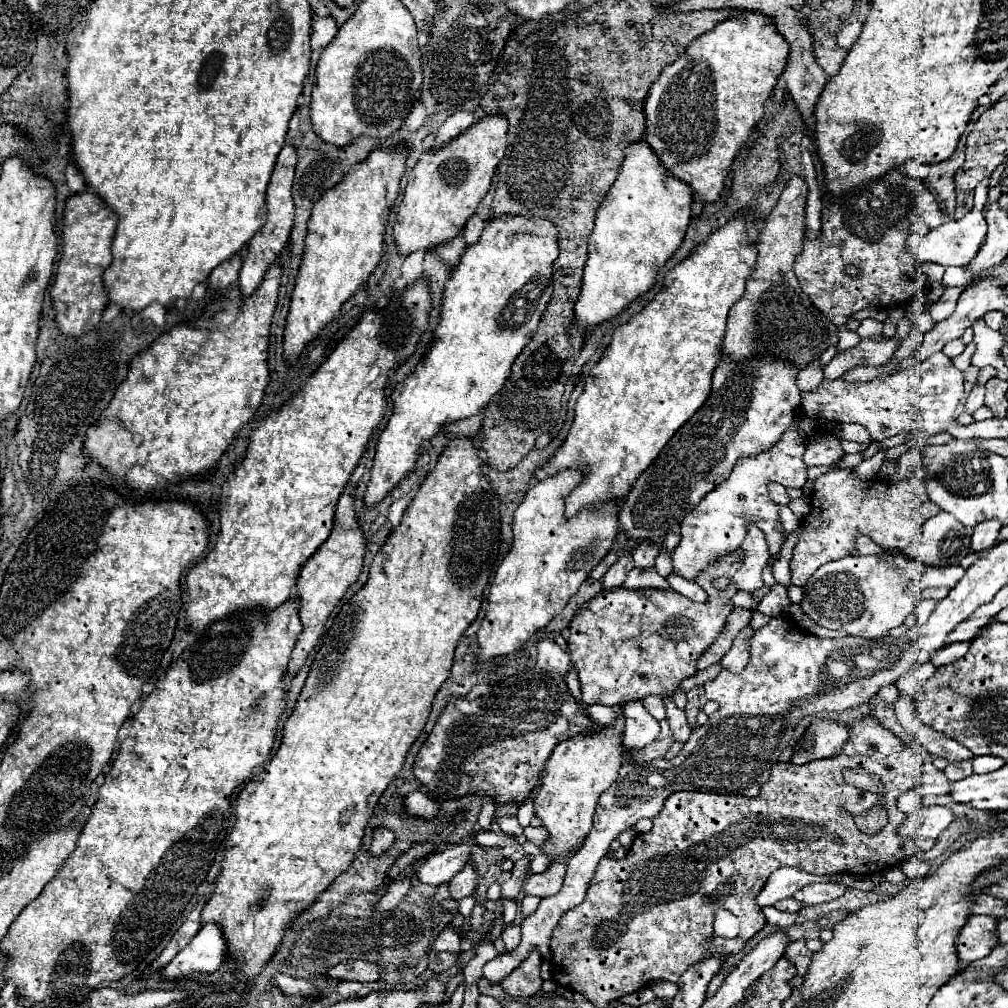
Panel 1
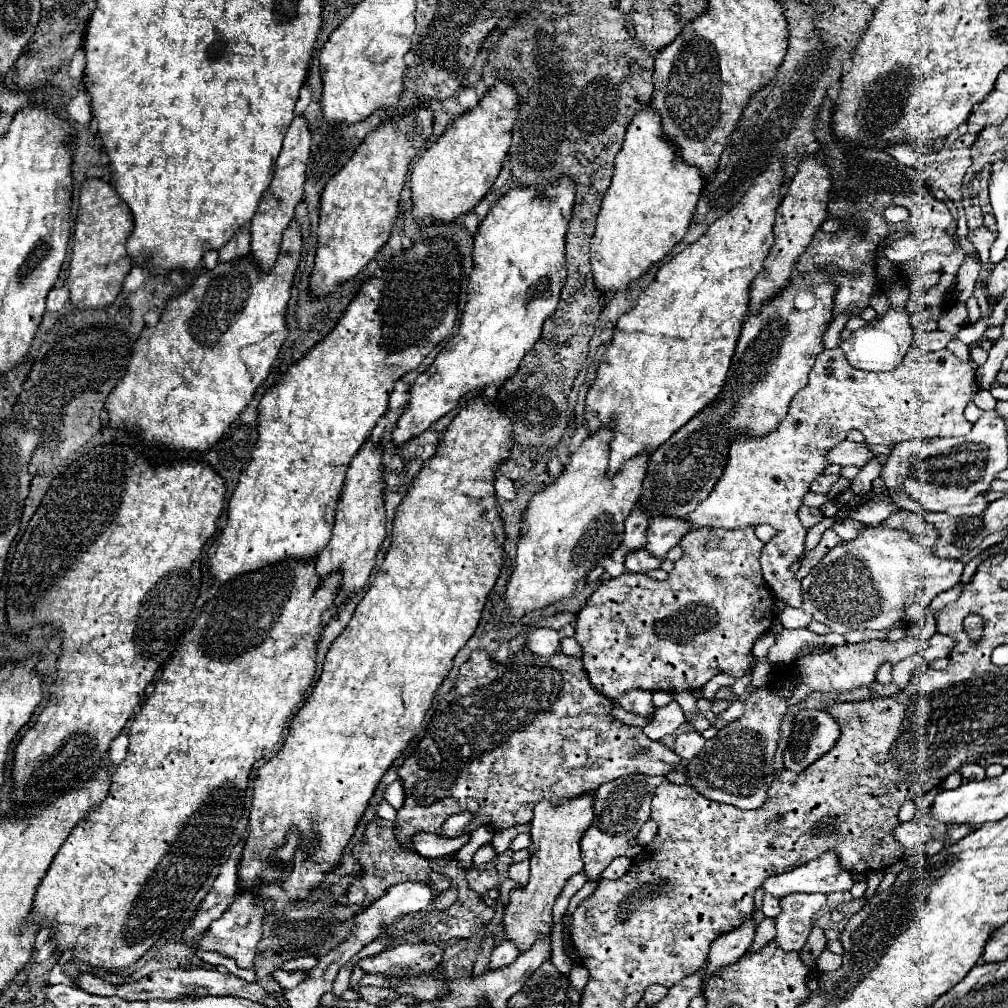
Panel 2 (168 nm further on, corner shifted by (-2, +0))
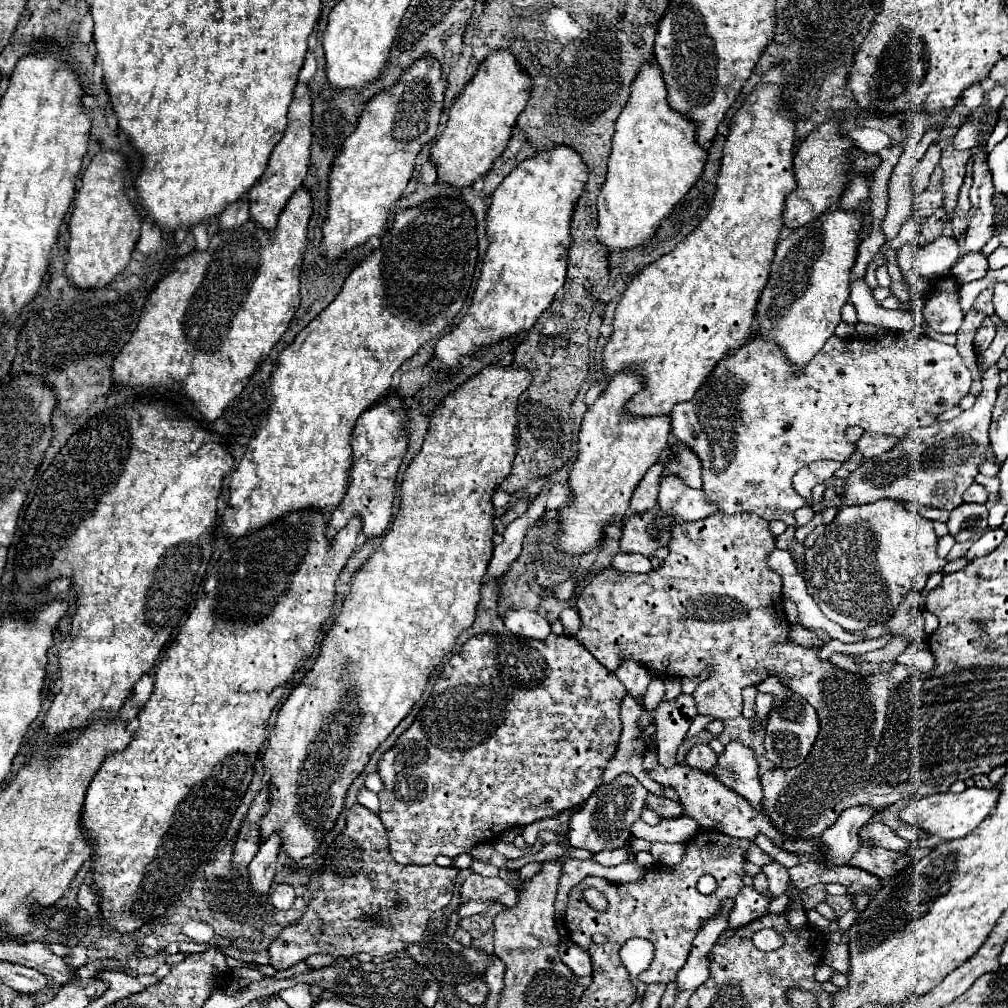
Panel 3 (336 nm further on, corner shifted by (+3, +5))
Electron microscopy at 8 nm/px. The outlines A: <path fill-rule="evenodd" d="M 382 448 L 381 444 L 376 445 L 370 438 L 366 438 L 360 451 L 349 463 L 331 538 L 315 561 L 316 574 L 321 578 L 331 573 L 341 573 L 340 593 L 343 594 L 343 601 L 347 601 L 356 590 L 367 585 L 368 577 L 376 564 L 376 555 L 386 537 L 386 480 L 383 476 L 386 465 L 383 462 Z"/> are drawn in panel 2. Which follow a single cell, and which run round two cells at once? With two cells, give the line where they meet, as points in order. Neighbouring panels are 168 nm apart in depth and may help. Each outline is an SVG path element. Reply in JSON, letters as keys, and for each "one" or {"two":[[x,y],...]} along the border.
{"A":"one"}

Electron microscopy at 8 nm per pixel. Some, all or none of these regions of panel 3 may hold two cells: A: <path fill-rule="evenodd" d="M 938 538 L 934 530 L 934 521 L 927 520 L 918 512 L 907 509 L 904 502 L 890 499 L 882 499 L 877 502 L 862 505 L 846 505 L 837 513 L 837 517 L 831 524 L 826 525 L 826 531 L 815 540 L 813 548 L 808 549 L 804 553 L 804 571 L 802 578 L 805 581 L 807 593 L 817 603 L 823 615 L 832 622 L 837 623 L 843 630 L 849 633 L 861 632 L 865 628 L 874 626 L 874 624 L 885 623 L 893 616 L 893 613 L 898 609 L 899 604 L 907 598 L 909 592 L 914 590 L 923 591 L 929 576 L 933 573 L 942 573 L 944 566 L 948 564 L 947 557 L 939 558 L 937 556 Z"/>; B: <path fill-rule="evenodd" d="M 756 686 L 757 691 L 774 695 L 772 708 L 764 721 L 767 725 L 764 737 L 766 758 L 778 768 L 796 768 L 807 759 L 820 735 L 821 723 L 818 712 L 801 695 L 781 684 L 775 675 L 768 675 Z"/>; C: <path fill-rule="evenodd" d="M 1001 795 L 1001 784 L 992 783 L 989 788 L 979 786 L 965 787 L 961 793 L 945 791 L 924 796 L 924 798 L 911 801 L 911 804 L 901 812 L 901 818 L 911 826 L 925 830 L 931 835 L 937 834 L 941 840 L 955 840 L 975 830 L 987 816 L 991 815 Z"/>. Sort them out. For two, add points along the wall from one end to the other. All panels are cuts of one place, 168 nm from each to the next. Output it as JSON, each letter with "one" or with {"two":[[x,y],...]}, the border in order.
{"A":"one","B":"one","C":"one"}

